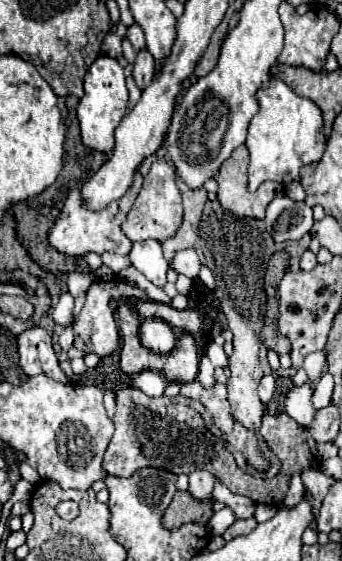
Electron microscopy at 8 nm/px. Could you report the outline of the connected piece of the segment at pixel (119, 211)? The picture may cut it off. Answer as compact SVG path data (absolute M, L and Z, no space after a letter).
M136 172L130 190L128 190L122 198L110 202L110 206L106 206L106 208L102 208L102 210L98 210L98 212L94 212L94 210L90 210L90 208L86 206L86 200L82 198L78 186L72 188L70 194L64 198L64 206L62 206L62 210L60 210L60 214L58 214L56 222L54 222L54 226L52 226L50 232L48 232L48 242L50 242L50 246L56 248L56 250L62 252L62 254L68 254L68 256L84 256L86 252L96 252L96 254L102 254L102 252L128 254L130 248L132 248L132 242L130 242L130 240L124 236L124 232L120 230L120 224L122 224L122 220L126 218L128 210L132 208L136 196L138 196L138 192L140 192L142 180L144 180L142 174Z

